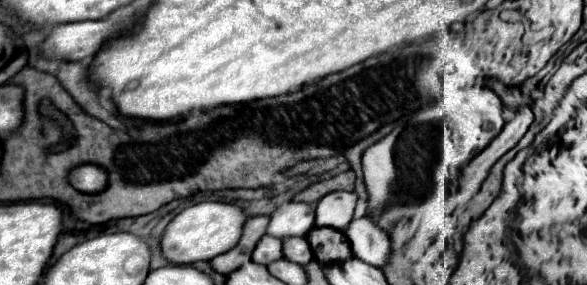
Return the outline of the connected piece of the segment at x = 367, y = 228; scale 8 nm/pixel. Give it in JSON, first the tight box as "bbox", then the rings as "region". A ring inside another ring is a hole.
{"bbox":[344,216,392,268],"region":[[[366,216],[352,220],[344,234],[352,244],[356,258],[376,268],[384,268],[390,262],[392,246],[388,232],[384,232],[382,228],[374,228],[374,224],[366,220]]]}

